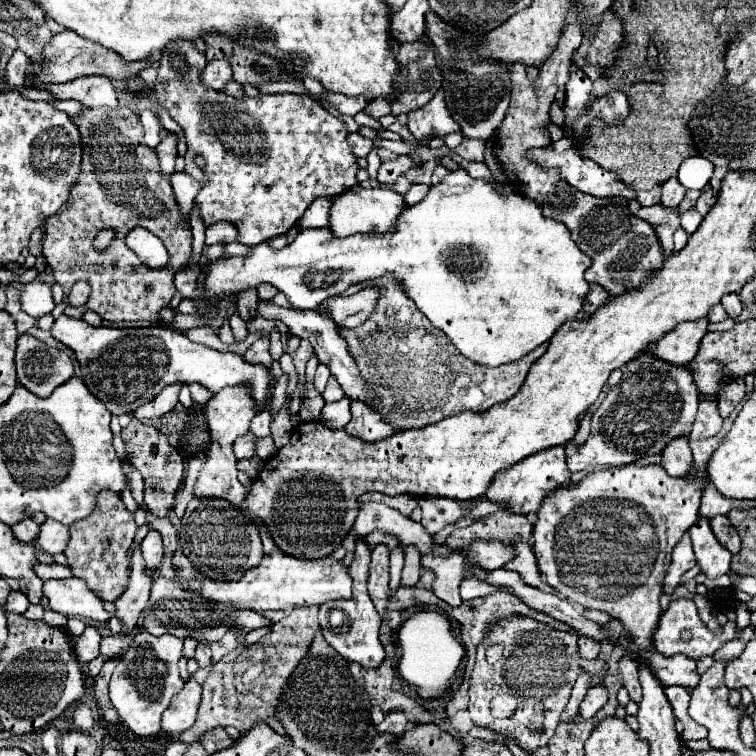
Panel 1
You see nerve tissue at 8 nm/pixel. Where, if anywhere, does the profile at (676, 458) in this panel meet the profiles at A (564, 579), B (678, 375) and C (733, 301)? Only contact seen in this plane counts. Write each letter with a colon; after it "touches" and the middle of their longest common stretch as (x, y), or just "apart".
A: touches (673, 476)
B: touches (672, 441)
C: apart

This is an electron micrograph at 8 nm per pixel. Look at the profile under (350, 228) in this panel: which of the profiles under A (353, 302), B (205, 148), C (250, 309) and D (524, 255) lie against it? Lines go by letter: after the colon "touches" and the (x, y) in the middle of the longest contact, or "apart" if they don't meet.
A: apart
B: touches (342, 193)
C: apart
D: touches (366, 232)

